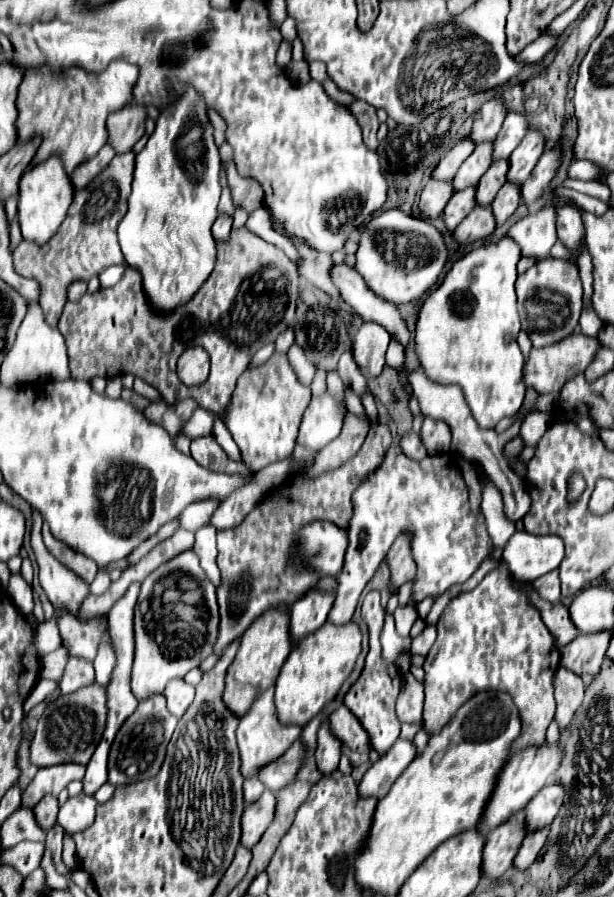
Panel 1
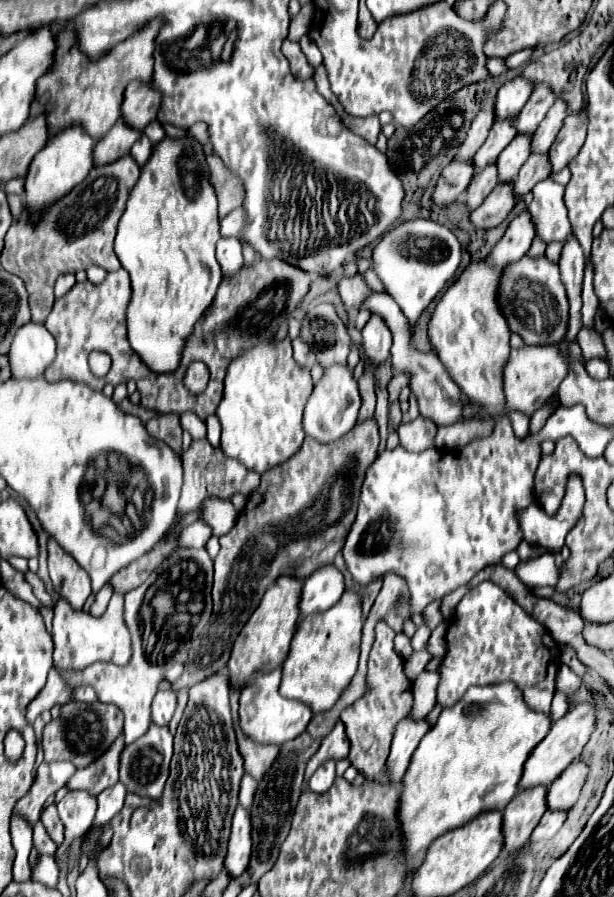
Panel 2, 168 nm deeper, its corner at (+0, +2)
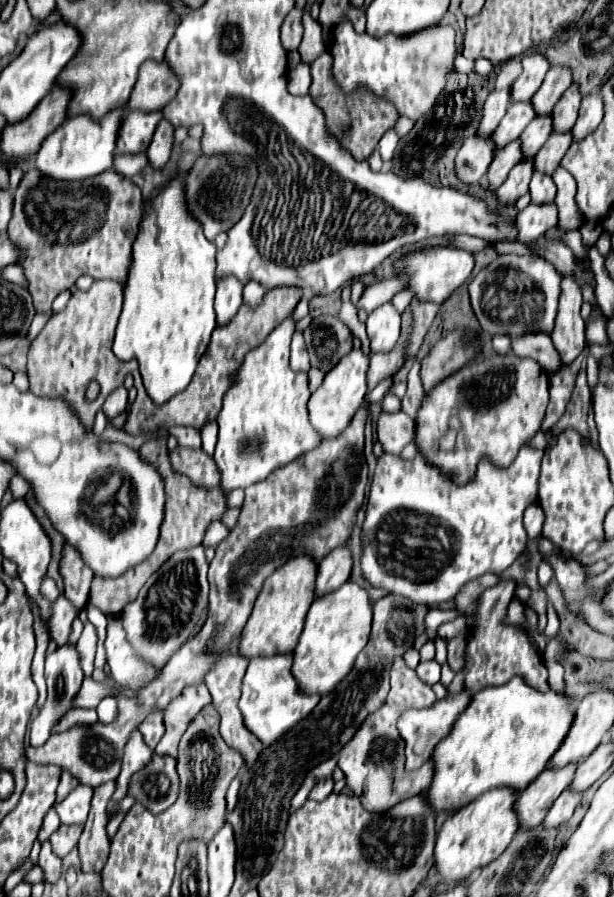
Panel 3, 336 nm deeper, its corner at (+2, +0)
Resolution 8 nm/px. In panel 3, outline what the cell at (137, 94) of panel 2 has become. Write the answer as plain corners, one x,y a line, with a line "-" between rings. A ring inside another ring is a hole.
145,62
127,106
143,112
163,110
175,98
177,86
181,86
179,78
165,66
165,62

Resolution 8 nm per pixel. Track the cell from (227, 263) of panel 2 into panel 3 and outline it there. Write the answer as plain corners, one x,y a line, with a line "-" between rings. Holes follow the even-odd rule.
223,278
217,282
217,296
215,296
215,314
217,326
225,326
237,314
241,306
241,292
243,284
237,278

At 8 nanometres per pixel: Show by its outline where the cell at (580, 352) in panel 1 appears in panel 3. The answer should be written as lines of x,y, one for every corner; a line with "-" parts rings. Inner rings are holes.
479,354
475,360
465,364
461,370
441,380
431,392
425,394
421,408
417,410
417,436
415,444
431,466
437,466
453,482
465,484
473,480
481,458
493,460
495,466
509,466
517,456
517,450
539,432
549,402
549,376
547,372
529,358
517,358
515,354

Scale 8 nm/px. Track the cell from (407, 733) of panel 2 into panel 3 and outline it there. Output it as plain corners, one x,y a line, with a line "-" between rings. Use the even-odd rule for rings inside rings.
463,690
459,694
449,694
447,698
437,700
429,708
405,710
401,714
397,728
399,728
399,732
407,744
407,748
405,748
405,756
407,756
405,768
407,770
417,770
431,758
433,746
437,744
437,740
441,740
441,738
445,738
445,734
449,734
449,730
453,728
453,722
461,716
461,710
465,710
465,706
469,706
469,702
471,702
471,694
467,690

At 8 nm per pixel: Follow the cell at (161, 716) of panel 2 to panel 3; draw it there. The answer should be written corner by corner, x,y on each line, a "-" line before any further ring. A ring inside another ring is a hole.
155,712
155,714
149,714
145,718
145,722
139,726
143,738
145,738
145,744
149,748
155,748
157,742
161,740
163,732
165,732
165,726
163,726
163,718
161,718
161,712

